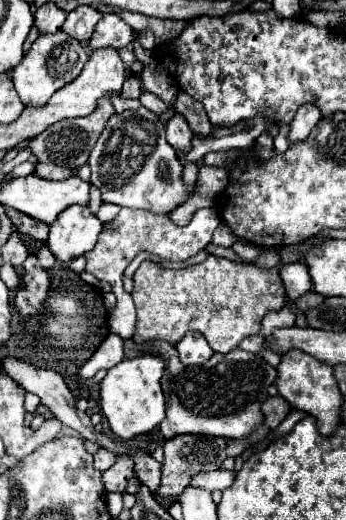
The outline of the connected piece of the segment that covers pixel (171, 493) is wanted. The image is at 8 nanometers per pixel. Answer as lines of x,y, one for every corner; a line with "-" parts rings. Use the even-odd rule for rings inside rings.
176,435
174,439
168,439
164,443
166,461
162,465
162,491
158,491
158,495
154,497
176,499
184,491
184,487
188,487
192,475
200,471
214,471
222,465
224,459
244,453
244,449
246,449
246,439
236,441
236,439
214,439
214,437
200,437
200,435

